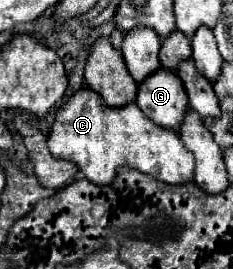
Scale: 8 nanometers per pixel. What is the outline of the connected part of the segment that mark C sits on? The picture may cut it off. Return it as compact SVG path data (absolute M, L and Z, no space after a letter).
M91 88L77 90L55 114L47 146L53 156L67 158L77 164L87 180L107 186L119 166L135 168L165 184L179 186L193 180L193 154L185 148L175 128L165 128L149 120L133 102L123 108L111 108Z

